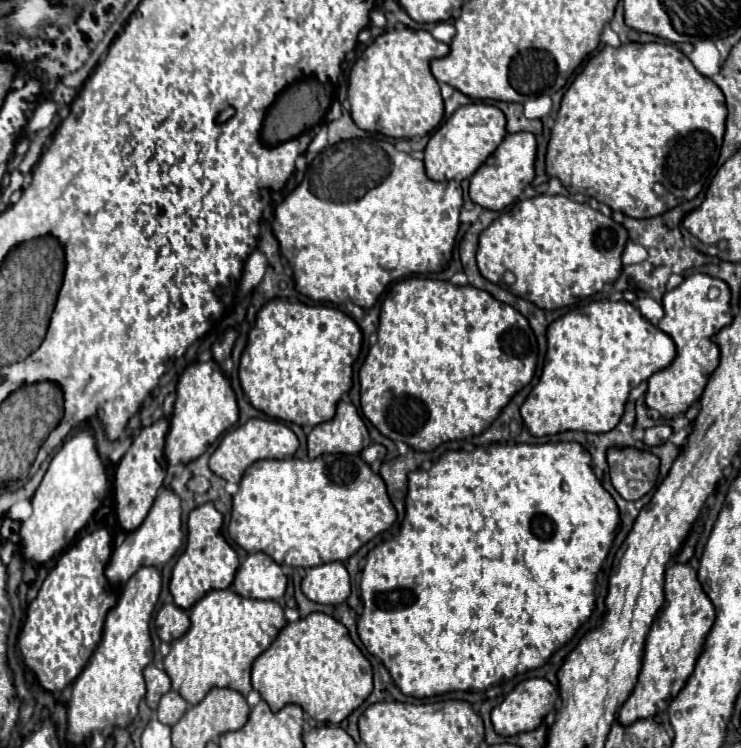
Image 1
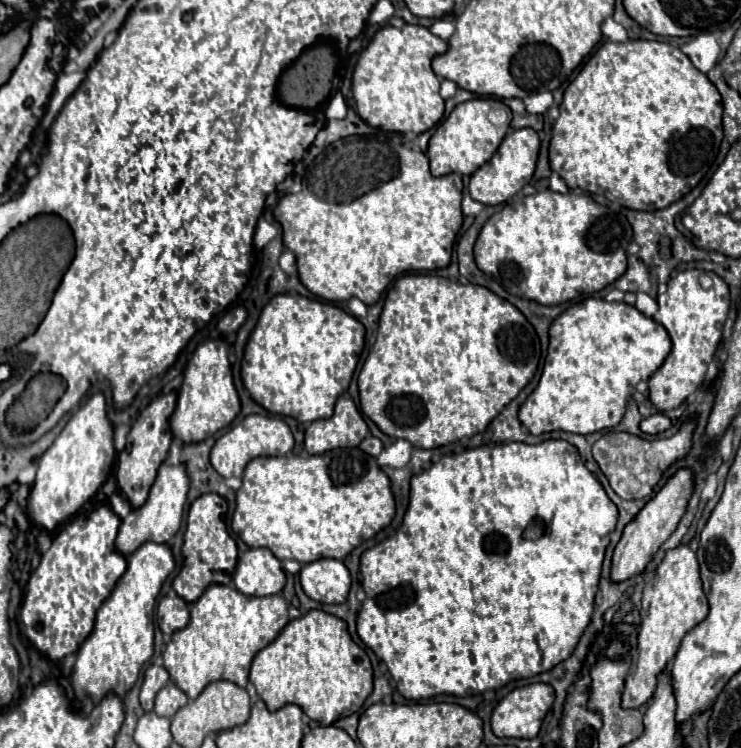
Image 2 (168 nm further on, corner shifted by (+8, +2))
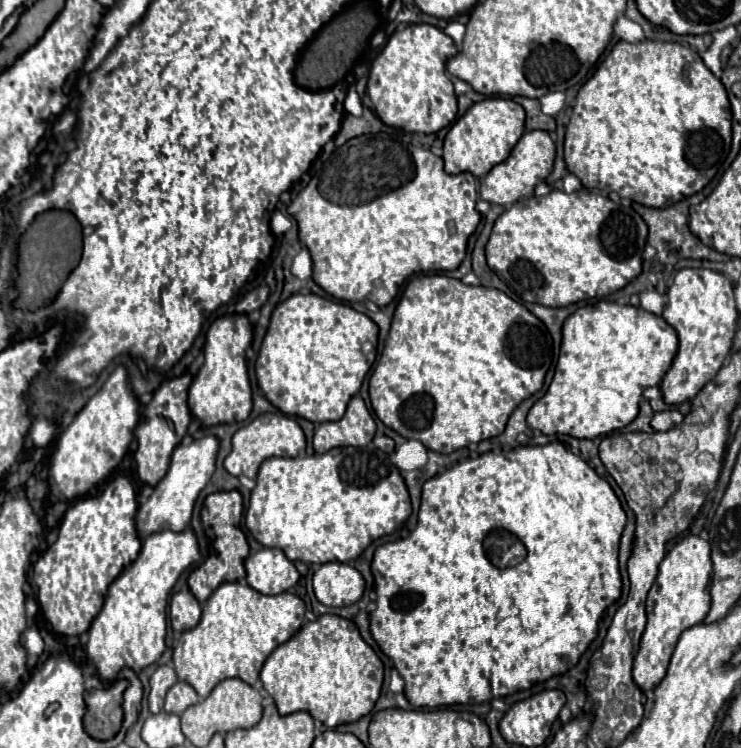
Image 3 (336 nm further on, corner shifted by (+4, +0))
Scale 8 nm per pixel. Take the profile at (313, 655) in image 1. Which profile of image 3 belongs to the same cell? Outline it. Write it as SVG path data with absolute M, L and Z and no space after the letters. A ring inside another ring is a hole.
M323 614L315 622L307 622L291 640L271 652L261 670L261 680L265 684L265 690L273 696L281 716L303 710L309 712L315 720L323 722L327 728L335 728L341 724L357 722L373 710L381 694L383 662L379 660L375 650L361 638L357 626L351 620L333 614Z

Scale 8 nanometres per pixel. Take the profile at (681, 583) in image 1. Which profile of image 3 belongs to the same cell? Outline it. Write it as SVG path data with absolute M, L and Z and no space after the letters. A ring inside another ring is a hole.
M693 534L679 538L661 560L659 576L647 598L647 628L641 636L639 652L633 660L633 680L641 690L653 690L657 682L661 682L681 632L705 620L711 606L711 574L711 546L707 540Z

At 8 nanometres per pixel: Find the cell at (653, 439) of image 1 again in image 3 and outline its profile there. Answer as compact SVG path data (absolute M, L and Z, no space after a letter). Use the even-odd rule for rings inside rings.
M671 408L671 410L657 412L651 420L651 426L653 430L671 430L673 426L679 426L681 422L683 422L683 414L677 408Z

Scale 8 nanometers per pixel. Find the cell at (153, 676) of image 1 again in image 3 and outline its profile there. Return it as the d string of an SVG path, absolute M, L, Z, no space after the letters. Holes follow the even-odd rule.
M159 666L151 676L151 694L149 694L149 710L151 714L161 712L167 690L177 682L175 670L171 666Z

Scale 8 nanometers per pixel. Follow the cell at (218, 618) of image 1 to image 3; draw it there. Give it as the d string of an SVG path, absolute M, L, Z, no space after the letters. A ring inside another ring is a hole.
M245 582L221 584L211 594L211 598L203 604L201 622L195 628L183 632L181 638L177 640L177 646L173 652L175 672L177 672L179 680L189 682L201 698L209 696L209 692L225 678L241 678L243 682L253 686L259 680L259 672L261 672L267 656L279 644L287 642L291 636L295 636L299 632L299 628L303 626L303 622L305 622L305 602L297 594L283 592L277 596L267 596L267 594L253 590Z

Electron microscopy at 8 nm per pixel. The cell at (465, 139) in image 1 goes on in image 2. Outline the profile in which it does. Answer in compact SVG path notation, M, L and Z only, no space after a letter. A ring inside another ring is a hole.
M473 98L469 102L461 102L453 108L453 112L437 126L435 134L429 140L427 156L433 176L443 174L473 174L481 164L485 164L497 146L501 144L503 136L509 130L511 110L495 98Z

